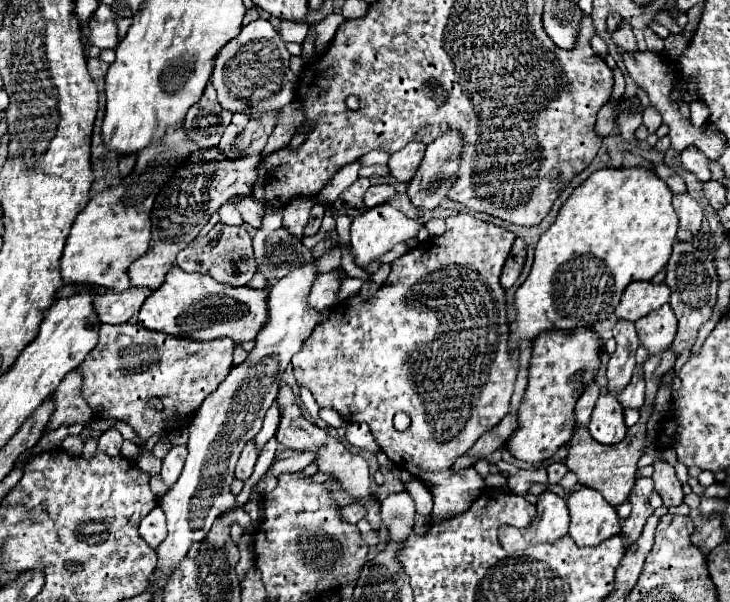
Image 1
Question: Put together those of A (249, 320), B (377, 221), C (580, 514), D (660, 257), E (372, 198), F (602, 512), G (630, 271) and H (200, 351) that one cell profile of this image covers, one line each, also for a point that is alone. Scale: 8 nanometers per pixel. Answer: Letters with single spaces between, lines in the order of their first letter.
A
B
C F
D G
E
H

